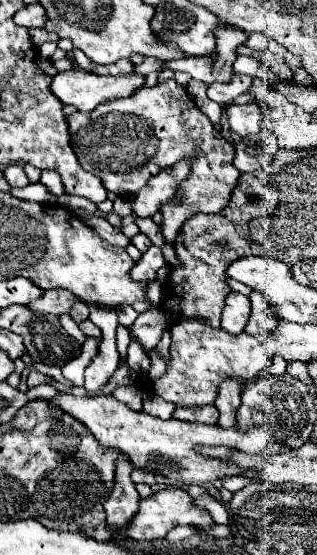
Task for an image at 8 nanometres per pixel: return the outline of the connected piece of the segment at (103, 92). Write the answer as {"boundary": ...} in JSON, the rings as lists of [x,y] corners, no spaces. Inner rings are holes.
{"boundary":[[[72,69],[54,77],[52,93],[64,105],[74,105],[78,111],[94,111],[104,99],[120,99],[120,95],[132,93],[144,85],[144,81],[146,77],[138,73],[104,77],[86,73],[84,69]]]}

